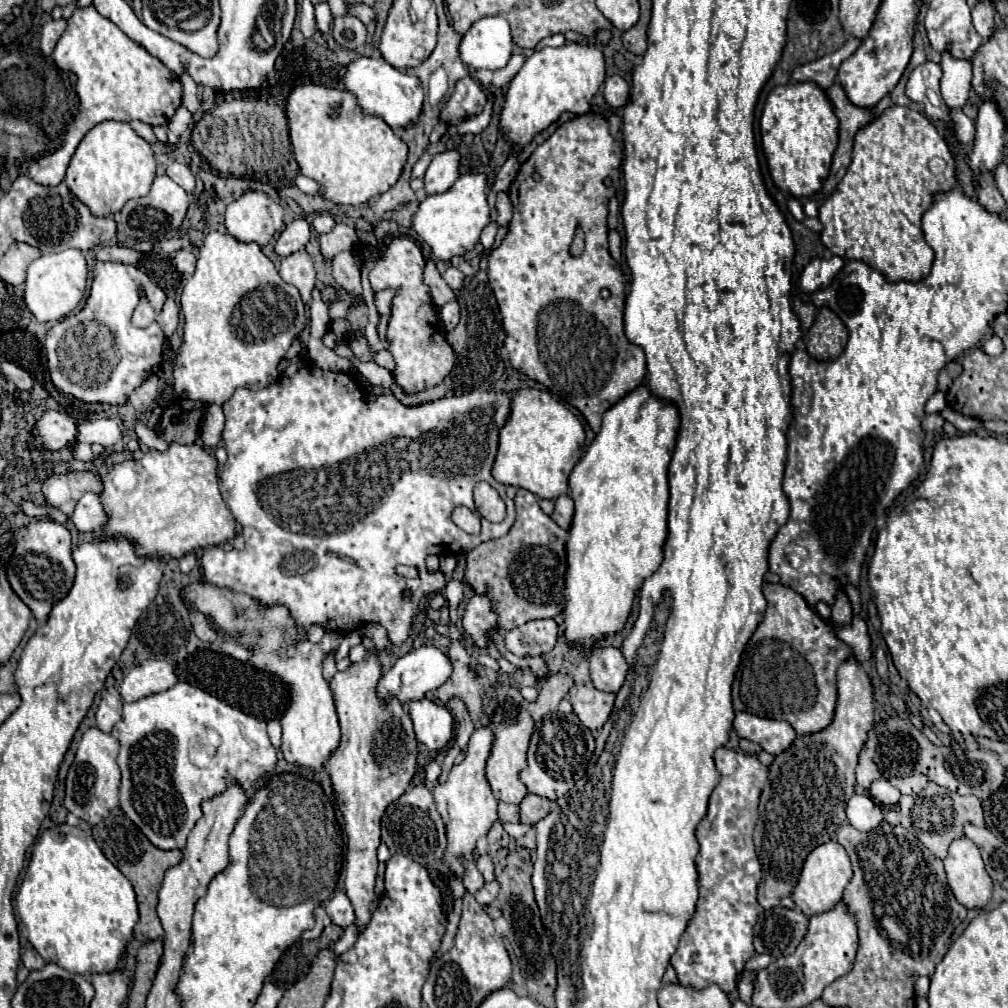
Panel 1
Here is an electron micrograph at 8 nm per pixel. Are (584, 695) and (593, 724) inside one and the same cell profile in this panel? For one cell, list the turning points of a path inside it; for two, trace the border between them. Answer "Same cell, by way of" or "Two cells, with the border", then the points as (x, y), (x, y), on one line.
Same cell, by way of (577, 702)

